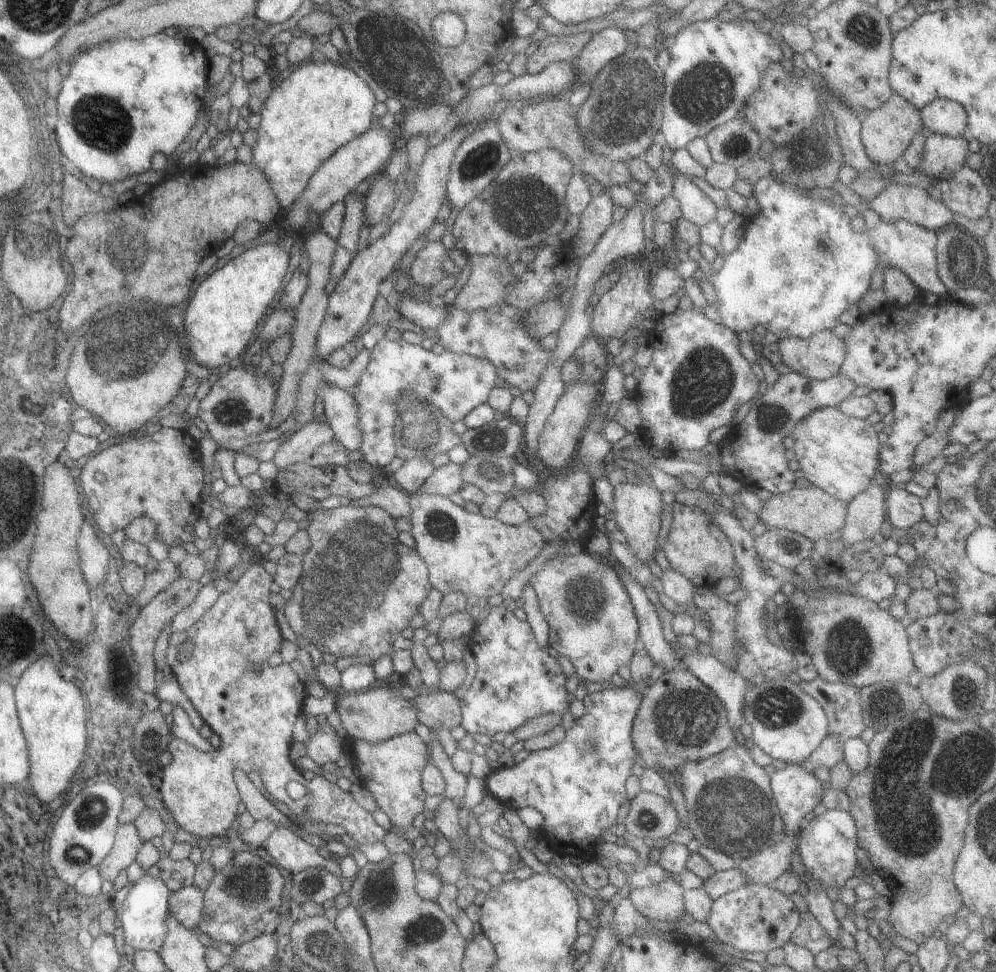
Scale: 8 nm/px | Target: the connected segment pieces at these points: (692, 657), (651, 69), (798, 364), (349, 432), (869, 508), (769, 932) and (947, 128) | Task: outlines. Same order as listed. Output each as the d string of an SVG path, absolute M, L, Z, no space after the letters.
M681 649L681 660L686 664L686 670L695 675L711 692L716 694L716 698L721 701L725 714L727 714L726 719L728 720L729 728L734 736L734 742L737 745L747 746L748 742L746 739L739 733L739 722L744 720L742 715L742 706L744 694L746 691L747 680L741 678L734 670L724 667L716 658L713 658L711 655L704 655L698 652L698 654L690 654L686 649Z
M635 47L635 49L627 48L622 55L616 56L611 59L599 72L594 76L594 79L590 82L590 91L588 96L583 100L583 103L578 106L577 112L574 114L575 119L580 121L577 124L577 132L580 133L581 140L584 140L585 146L587 146L589 152L596 157L602 157L608 161L626 163L632 158L641 156L653 140L656 140L654 134L658 132L660 125L660 117L662 116L662 104L660 103L662 97L662 70L657 67L654 61L656 52L653 49L644 49L643 47Z
M830 329L803 338L785 337L777 346L789 371L815 380L836 375L844 355L844 340Z
M321 381L314 390L314 400L323 404L323 412L335 442L343 445L345 450L357 450L361 432L351 390L341 389L339 385L333 385L332 381Z
M875 481L870 484L864 491L861 491L851 502L846 505L846 515L844 523L839 529L840 538L846 543L862 541L863 539L871 539L873 534L879 532L881 522L886 519L886 486L881 482Z
M743 884L712 901L704 920L719 944L728 944L741 952L769 952L782 947L800 920L800 912L789 896L767 885Z
M935 99L919 110L922 126L931 133L950 137L961 137L966 130L966 112L955 101Z

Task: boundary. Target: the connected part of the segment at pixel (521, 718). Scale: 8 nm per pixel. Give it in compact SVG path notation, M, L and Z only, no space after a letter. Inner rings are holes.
M502 604L489 607L487 616L481 620L480 625L474 625L468 637L467 647L473 654L476 671L473 678L465 682L463 688L456 693L460 704L459 725L466 733L479 732L491 737L495 732L512 732L527 719L537 715L562 715L567 710L570 702L567 701L567 691L563 687L566 677L557 660L537 645L527 621L517 619Z

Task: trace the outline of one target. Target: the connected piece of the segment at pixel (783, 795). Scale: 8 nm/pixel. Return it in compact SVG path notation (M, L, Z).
M788 763L782 770L769 775L772 799L782 820L783 832L797 835L801 832L803 816L820 802L823 785L797 763Z

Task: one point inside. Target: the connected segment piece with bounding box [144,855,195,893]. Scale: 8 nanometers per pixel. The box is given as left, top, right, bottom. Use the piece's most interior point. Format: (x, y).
(175, 874)

